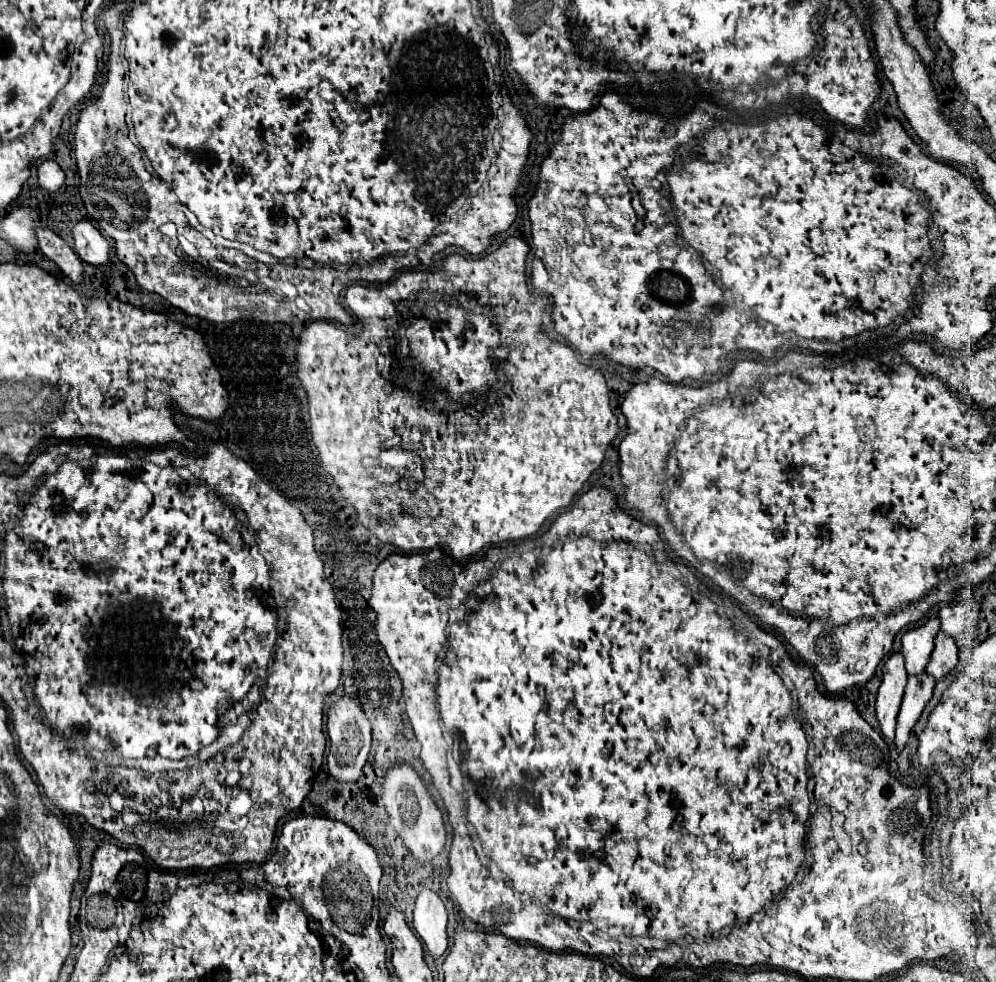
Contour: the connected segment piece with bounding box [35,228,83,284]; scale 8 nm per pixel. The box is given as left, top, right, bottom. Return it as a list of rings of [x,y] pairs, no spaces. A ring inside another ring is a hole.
[[[37,228],[35,234],[37,234],[37,240],[39,240],[41,252],[49,260],[53,260],[63,270],[63,274],[67,278],[71,278],[73,282],[79,284],[83,280],[81,278],[83,266],[81,266],[79,256],[67,246],[67,242],[59,234],[55,234],[53,230],[49,230],[49,228]]]

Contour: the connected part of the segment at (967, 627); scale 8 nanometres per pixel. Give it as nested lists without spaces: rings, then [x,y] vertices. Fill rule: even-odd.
[[[961,600],[949,606],[943,606],[939,610],[941,618],[941,630],[947,632],[949,636],[957,638],[963,632],[971,632],[977,626],[977,616],[979,616],[979,602],[977,600]]]

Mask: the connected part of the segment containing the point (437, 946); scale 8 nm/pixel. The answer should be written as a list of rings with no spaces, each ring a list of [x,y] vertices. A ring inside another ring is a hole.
[[[421,890],[413,908],[413,928],[433,958],[439,958],[447,948],[447,910],[433,890]]]

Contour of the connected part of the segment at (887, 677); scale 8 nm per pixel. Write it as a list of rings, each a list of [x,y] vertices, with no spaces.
[[[891,654],[883,664],[883,680],[877,694],[877,720],[885,738],[895,738],[895,718],[903,700],[903,688],[907,684],[905,662],[901,654]]]

